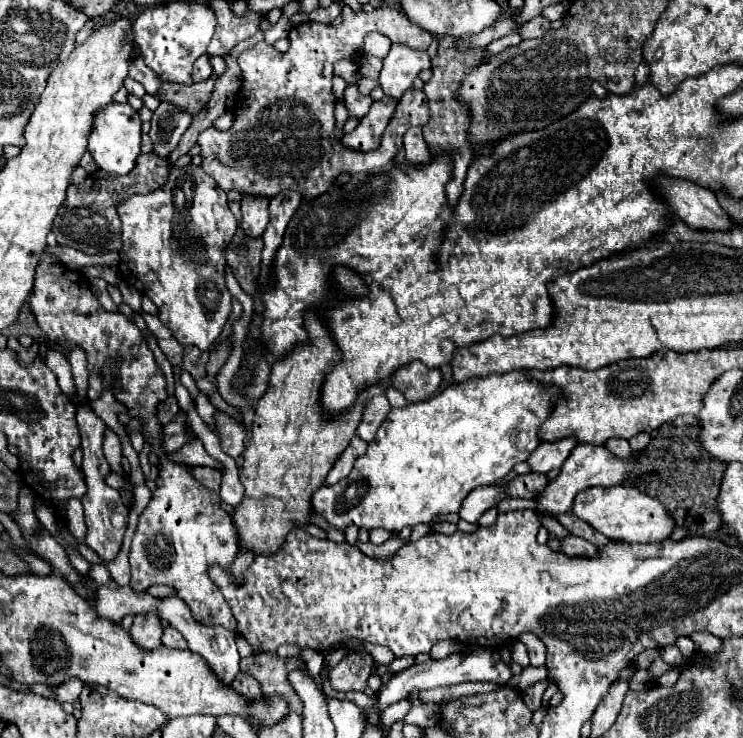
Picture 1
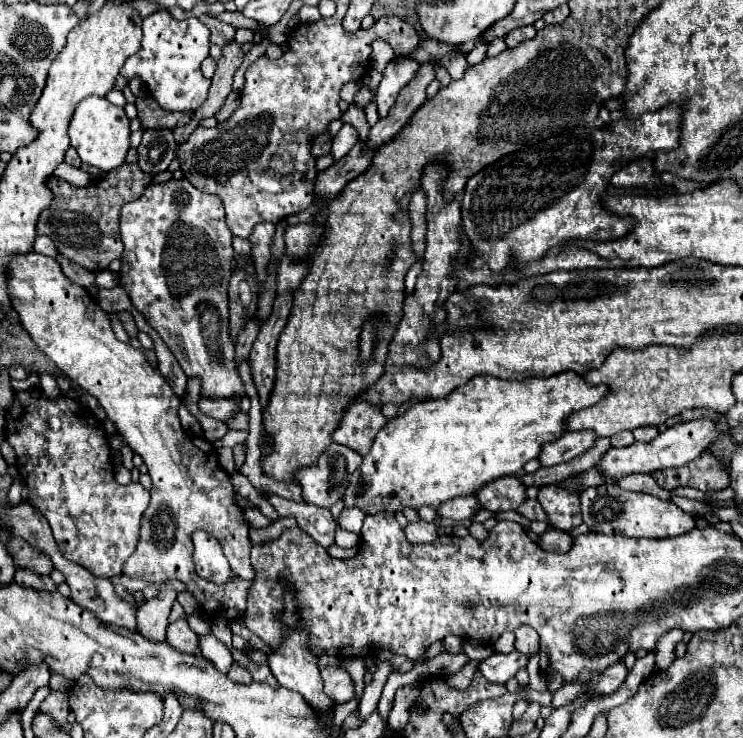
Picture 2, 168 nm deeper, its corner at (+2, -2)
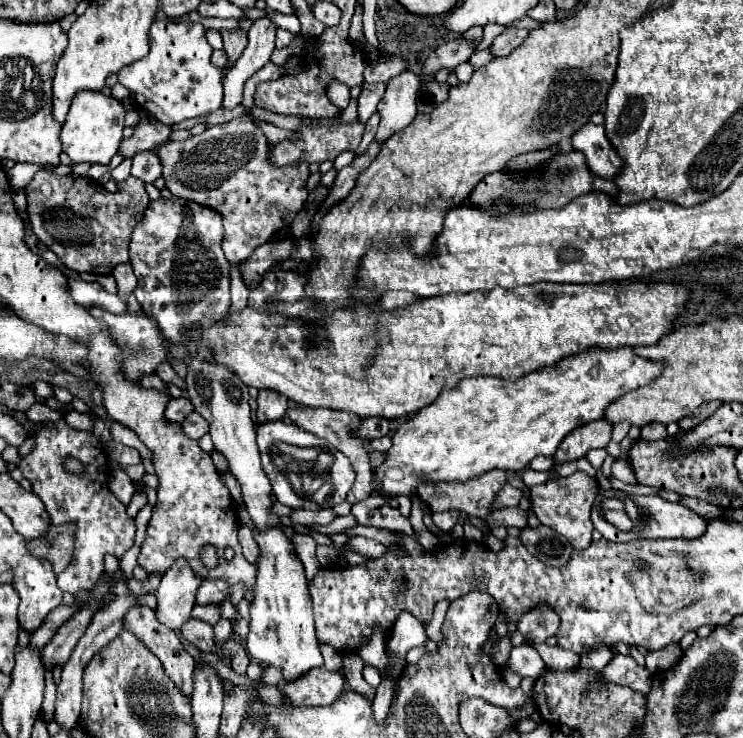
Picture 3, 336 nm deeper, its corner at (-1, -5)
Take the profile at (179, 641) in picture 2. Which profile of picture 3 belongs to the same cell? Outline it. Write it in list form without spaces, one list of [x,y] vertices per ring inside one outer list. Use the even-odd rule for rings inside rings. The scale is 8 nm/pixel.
[[[190,619],[188,623],[182,625],[182,635],[186,641],[190,641],[192,645],[196,645],[200,651],[214,651],[216,643],[214,643],[214,631],[212,625],[200,621],[200,619]]]

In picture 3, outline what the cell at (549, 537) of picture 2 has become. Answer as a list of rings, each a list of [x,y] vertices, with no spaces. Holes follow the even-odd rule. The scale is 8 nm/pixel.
[[[538,525],[536,529],[524,527],[518,539],[536,559],[550,567],[566,565],[572,555],[572,545],[568,543],[568,539],[544,525]]]

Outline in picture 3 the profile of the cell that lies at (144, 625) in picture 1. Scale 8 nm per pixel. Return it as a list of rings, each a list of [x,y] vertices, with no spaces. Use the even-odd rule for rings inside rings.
[[[176,559],[174,567],[164,573],[162,583],[156,591],[158,619],[168,629],[180,629],[196,605],[196,591],[202,585],[202,577],[196,575],[186,559]]]

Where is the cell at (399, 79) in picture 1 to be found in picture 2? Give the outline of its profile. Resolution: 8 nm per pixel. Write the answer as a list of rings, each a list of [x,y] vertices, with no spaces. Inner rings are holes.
[[[395,58],[387,64],[385,72],[383,72],[383,80],[375,92],[377,96],[377,108],[379,108],[379,116],[387,116],[389,108],[395,104],[397,94],[401,92],[403,86],[407,86],[417,70],[421,68],[421,64],[413,58]]]

